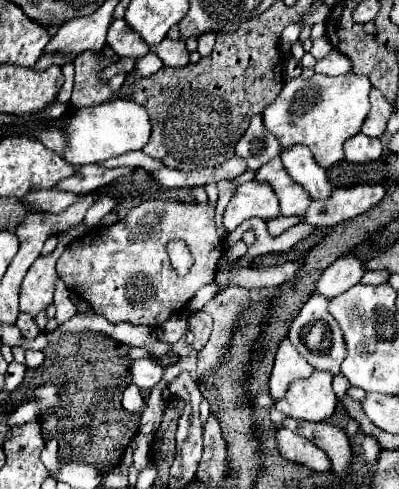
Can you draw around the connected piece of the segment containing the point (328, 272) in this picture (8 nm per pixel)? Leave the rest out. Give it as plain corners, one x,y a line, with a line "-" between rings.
340,257
328,269
324,269
324,273
314,285
314,295
322,295
326,299
338,297
340,293
354,287
362,275
364,275
364,269
360,259

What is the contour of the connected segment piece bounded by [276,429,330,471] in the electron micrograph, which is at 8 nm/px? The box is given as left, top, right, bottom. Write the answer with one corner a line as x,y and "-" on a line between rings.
280,429
276,439
278,439
278,449
280,449
284,459
290,459
294,463
302,463
302,465
316,469
316,471
328,471
330,469
328,455
324,451
320,451
306,437
300,437
300,435
292,433
290,429

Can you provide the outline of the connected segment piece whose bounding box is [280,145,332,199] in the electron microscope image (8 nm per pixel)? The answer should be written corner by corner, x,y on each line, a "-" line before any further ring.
292,145
280,151
280,159
294,183
300,183
314,199
324,199
332,193
332,185
326,179
326,171
314,161
306,145

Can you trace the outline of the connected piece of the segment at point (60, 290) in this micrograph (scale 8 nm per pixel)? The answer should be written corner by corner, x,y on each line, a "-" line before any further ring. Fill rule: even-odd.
58,279
56,281
56,291
54,291
54,305
56,305
56,321
58,321
58,325
70,321
76,315
76,307
70,301
68,295
70,295
68,287
64,285
62,279

